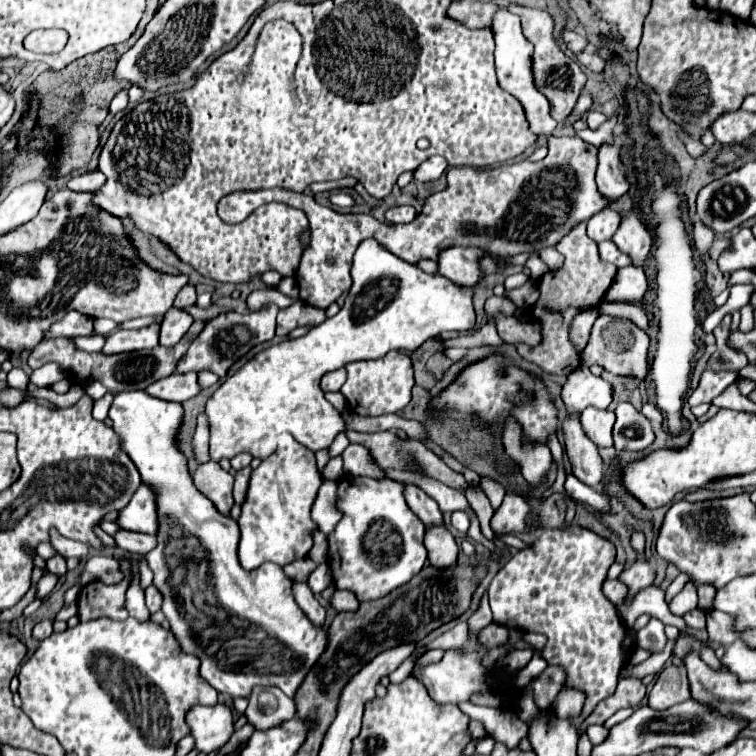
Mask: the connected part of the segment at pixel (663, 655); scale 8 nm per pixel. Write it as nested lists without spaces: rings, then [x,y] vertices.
[[[668,640],[665,646],[665,650],[658,653],[652,653],[652,656],[644,662],[633,665],[630,661],[621,669],[619,673],[619,679],[635,676],[640,679],[644,678],[649,674],[659,674],[663,669],[665,662],[670,658],[674,650],[675,641]]]

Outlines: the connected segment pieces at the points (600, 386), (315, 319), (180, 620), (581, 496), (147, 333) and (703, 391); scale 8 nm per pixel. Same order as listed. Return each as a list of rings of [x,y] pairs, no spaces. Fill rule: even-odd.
[[[586,366],[580,368],[580,372],[570,374],[568,382],[562,388],[562,400],[566,404],[566,414],[580,416],[582,408],[594,406],[600,410],[606,410],[612,402],[612,388],[606,380],[594,376]]]
[[[302,300],[294,302],[290,308],[280,310],[278,314],[278,336],[286,336],[286,332],[292,332],[298,326],[306,326],[306,324],[322,324],[326,320],[326,310],[322,308],[314,308]]]
[[[144,390],[120,392],[114,394],[114,402],[108,418],[114,422],[112,428],[120,438],[122,450],[132,458],[138,472],[142,474],[142,482],[150,484],[150,488],[154,488],[156,494],[158,546],[146,554],[146,562],[154,572],[154,586],[164,596],[162,612],[170,622],[170,630],[178,638],[182,650],[200,658],[202,676],[222,694],[230,694],[232,698],[238,696],[248,698],[252,686],[270,684],[270,686],[278,686],[286,696],[292,698],[294,692],[300,688],[302,680],[306,678],[306,672],[310,672],[318,656],[322,656],[322,652],[326,650],[328,630],[326,626],[318,628],[310,624],[310,618],[302,612],[302,608],[298,608],[292,596],[292,580],[282,572],[278,564],[262,564],[262,568],[256,568],[254,572],[246,572],[242,566],[238,566],[238,536],[240,536],[238,524],[234,522],[234,518],[220,514],[218,508],[214,508],[214,502],[202,496],[198,488],[194,488],[194,480],[188,470],[188,458],[178,448],[178,432],[184,420],[182,404],[158,400]]]
[[[572,473],[566,474],[564,490],[574,500],[580,500],[584,504],[590,504],[592,508],[602,510],[602,512],[608,510],[608,500],[602,494],[598,494],[594,488],[590,488],[590,486],[580,482]]]
[[[158,322],[144,326],[144,328],[138,328],[138,330],[118,330],[110,336],[106,336],[104,352],[118,354],[118,352],[152,349],[158,346],[158,332],[160,332]]]
[[[706,370],[702,374],[702,380],[700,380],[698,388],[688,398],[688,404],[692,408],[702,404],[702,402],[710,404],[718,394],[722,394],[736,380],[738,375],[738,372],[710,372],[710,370]]]

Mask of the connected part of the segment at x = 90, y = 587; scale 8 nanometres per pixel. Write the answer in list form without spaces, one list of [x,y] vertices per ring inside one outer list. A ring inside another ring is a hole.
[[[120,558],[120,570],[124,574],[122,582],[118,584],[104,584],[104,582],[90,582],[86,584],[82,590],[80,590],[80,596],[78,596],[78,618],[80,620],[94,620],[94,618],[112,618],[112,620],[126,620],[128,618],[128,610],[124,606],[126,602],[126,590],[132,582],[132,560],[130,558]]]

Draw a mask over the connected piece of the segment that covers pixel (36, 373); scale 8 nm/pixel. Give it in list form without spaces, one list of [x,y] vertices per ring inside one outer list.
[[[44,364],[42,368],[32,370],[32,374],[30,374],[30,382],[36,386],[52,386],[62,378],[66,378],[66,376],[62,374],[58,364]]]

